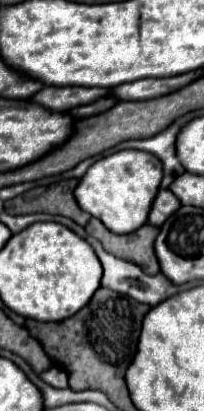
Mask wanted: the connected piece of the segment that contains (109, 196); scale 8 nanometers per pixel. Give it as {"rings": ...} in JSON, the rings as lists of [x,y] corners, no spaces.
{"rings":[[[125,149],[93,163],[89,171],[83,175],[83,179],[79,181],[75,189],[75,197],[77,203],[87,213],[101,219],[111,231],[133,233],[147,223],[147,215],[159,191],[161,179],[163,179],[163,165],[155,155],[147,151]]]}

